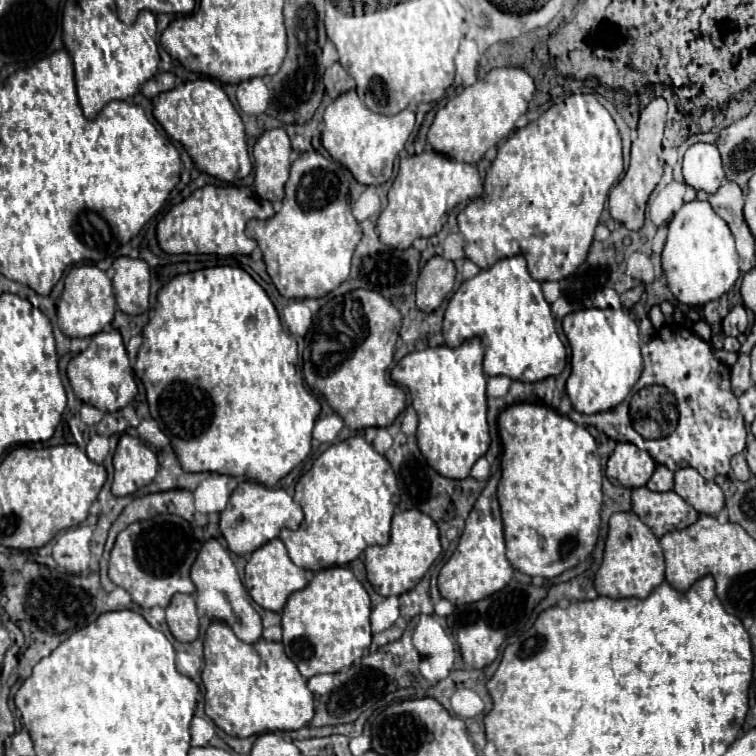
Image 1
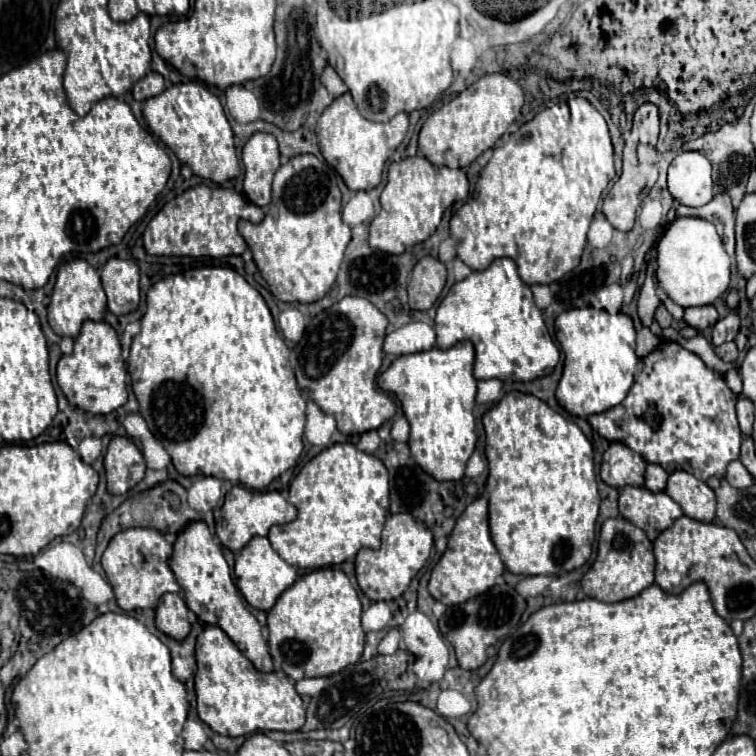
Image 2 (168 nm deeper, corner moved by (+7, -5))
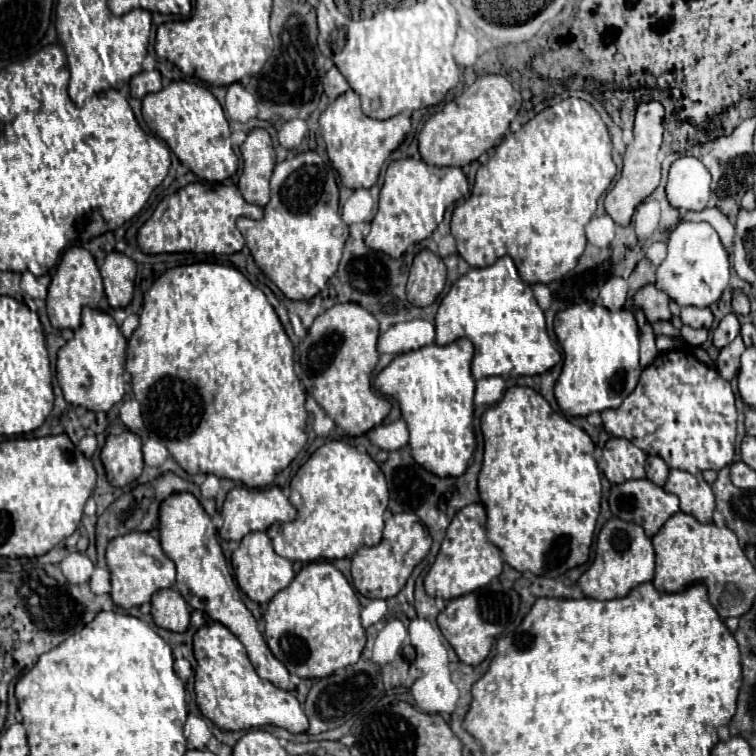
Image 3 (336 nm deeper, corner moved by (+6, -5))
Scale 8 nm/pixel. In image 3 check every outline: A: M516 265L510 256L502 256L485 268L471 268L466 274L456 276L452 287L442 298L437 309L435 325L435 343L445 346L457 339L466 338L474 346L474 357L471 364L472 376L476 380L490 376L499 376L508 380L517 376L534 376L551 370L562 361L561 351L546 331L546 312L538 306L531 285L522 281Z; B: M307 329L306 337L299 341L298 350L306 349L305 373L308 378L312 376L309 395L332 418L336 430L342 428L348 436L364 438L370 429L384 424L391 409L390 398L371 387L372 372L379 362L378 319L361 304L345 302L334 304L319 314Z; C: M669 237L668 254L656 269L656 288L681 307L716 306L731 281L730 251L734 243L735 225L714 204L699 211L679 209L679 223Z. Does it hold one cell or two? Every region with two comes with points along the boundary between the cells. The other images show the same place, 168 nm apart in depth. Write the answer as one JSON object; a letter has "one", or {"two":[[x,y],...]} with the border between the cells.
{"A":"one","B":"one","C":{"two":[[679,223],[682,221],[705,221],[709,223],[721,244],[729,252]]}}

